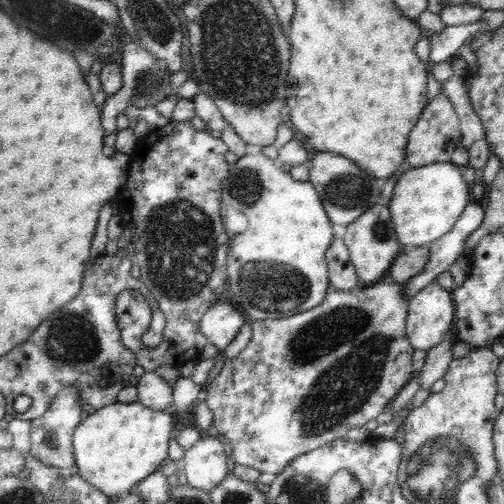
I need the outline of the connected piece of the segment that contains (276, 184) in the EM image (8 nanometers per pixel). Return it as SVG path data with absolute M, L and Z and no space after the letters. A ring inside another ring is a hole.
M252 150L244 159L240 158L235 164L230 164L230 166L231 170L229 178L223 183L222 190L223 222L230 222L230 216L242 214L242 216L246 216L246 230L244 230L244 232L238 232L238 234L232 234L232 258L228 258L228 280L230 280L230 292L228 293L228 298L234 298L234 302L232 302L232 304L235 307L238 306L238 308L242 311L248 325L244 325L243 328L240 329L239 336L237 336L235 340L232 341L231 344L224 350L224 356L228 359L238 356L240 351L246 348L246 345L251 340L251 323L254 321L289 317L293 314L314 309L316 306L320 306L320 302L324 302L324 298L326 298L326 290L328 290L328 286L331 285L328 280L328 261L326 261L326 252L332 245L334 236L339 230L334 226L334 224L332 224L330 218L328 218L328 213L326 212L326 209L324 209L324 205L320 200L320 195L316 193L313 185L309 181L299 182L298 180L293 180L292 176L288 172L283 172L277 161L270 160L270 158L267 158L264 154L257 150Z

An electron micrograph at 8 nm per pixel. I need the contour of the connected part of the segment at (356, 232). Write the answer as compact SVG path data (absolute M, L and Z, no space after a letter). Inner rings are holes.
M378 203L371 206L364 214L360 214L354 222L350 222L345 228L340 230L343 244L348 248L352 264L356 267L356 275L363 282L363 285L378 283L384 280L388 273L388 268L392 266L392 261L402 252L396 237L396 225L392 224L392 215L388 203Z

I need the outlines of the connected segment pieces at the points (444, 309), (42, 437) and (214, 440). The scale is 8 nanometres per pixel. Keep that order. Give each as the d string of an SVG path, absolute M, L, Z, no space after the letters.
M432 282L408 302L407 341L415 350L428 351L450 334L452 320L454 303L450 291Z
M68 385L62 389L59 396L52 403L42 418L32 421L33 424L33 447L34 458L42 460L48 466L56 466L68 471L72 466L78 465L75 449L75 432L87 417L83 407L83 394L80 385Z
M206 433L185 453L182 461L188 484L200 490L210 492L230 473L224 446L218 437Z

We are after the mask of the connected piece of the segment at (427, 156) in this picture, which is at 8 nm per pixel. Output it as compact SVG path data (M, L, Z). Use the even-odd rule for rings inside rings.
M440 90L439 94L423 109L421 118L416 127L411 130L407 158L412 167L431 165L432 163L451 162L452 155L462 147L462 134L460 122L452 102L446 98L446 94Z

